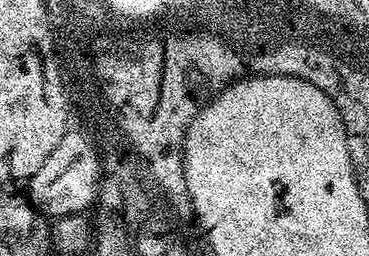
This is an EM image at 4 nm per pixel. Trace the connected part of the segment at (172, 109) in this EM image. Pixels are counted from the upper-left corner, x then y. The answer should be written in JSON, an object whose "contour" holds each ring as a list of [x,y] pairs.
{"contour":[[[176,33],[166,35],[163,40],[165,46],[165,61],[161,75],[161,93],[158,106],[154,114],[157,120],[151,118],[153,128],[157,128],[157,136],[165,140],[161,148],[176,148],[182,151],[185,143],[185,132],[203,105],[222,88],[233,83],[240,77],[237,71],[240,60],[226,51],[225,47],[215,40],[197,35],[181,35]]]}

